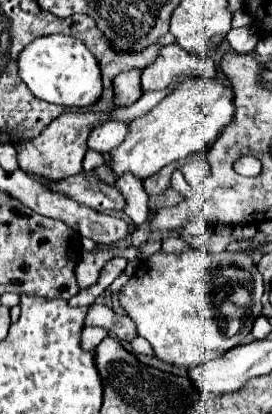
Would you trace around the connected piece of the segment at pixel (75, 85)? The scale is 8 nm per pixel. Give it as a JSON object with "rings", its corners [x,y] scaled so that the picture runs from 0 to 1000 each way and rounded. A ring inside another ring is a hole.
{"rings":[[[184,82],[118,97],[66,140],[66,179],[103,217],[184,251],[221,256],[331,256],[375,232],[368,155],[346,130],[272,87]]]}

